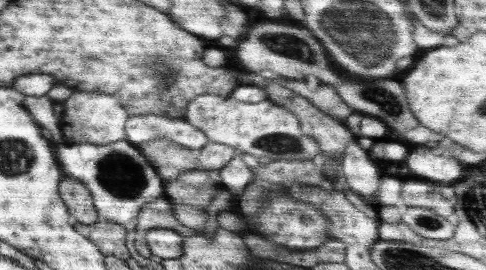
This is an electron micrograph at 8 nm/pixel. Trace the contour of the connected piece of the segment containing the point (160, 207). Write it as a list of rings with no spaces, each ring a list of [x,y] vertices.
[[[166,197],[157,198],[151,203],[146,203],[137,216],[136,229],[138,231],[147,231],[148,229],[172,229],[179,232],[185,238],[193,237],[198,231],[191,227],[187,227],[177,219],[171,201]]]

